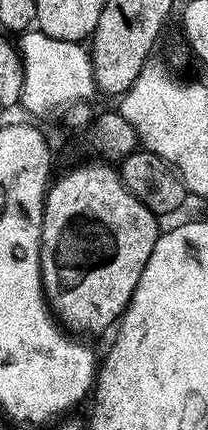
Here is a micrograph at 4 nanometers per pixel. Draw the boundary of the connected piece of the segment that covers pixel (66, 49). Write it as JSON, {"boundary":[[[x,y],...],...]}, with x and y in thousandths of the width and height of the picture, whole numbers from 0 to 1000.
{"boundary":[[[149,67],[82,93],[77,107],[115,160],[101,256],[144,267],[240,267],[274,249],[313,253],[341,240],[447,233],[462,205],[442,142],[428,116],[394,100],[288,95],[231,86],[207,72]]]}

